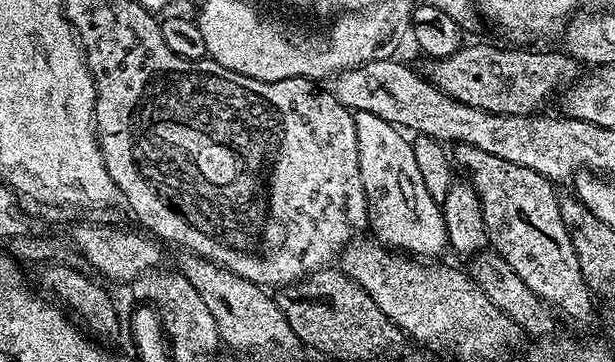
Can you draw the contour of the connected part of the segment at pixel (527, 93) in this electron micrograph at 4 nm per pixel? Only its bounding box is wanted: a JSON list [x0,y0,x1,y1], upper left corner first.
[430,44,580,115]

